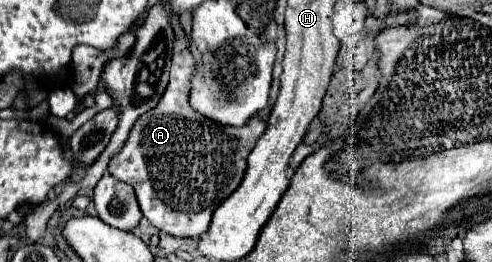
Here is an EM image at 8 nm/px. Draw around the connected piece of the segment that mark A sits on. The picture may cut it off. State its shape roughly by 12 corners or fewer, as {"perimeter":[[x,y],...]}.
{"perimeter":[[177,19],[171,81],[107,171],[143,215],[199,239],[267,125],[189,107]]}

